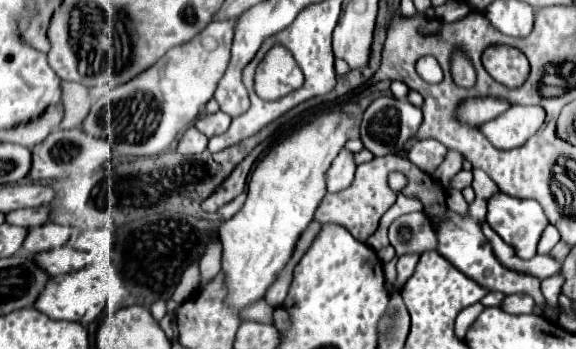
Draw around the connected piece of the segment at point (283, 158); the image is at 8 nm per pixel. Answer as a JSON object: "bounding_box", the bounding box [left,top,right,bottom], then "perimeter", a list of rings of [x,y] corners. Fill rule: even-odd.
{"bounding_box":[218,111,356,319],"perimeter":[[[328,111],[318,115],[312,123],[296,129],[290,137],[280,141],[254,169],[248,183],[248,199],[244,207],[228,221],[224,221],[218,229],[222,243],[222,273],[226,297],[224,303],[242,319],[242,311],[252,307],[254,303],[266,299],[268,289],[276,283],[282,269],[288,265],[300,235],[314,219],[314,211],[322,197],[326,195],[326,169],[332,165],[334,157],[340,153],[344,143],[348,141],[348,131],[356,127],[356,119],[352,115],[344,115],[338,111]]]}

